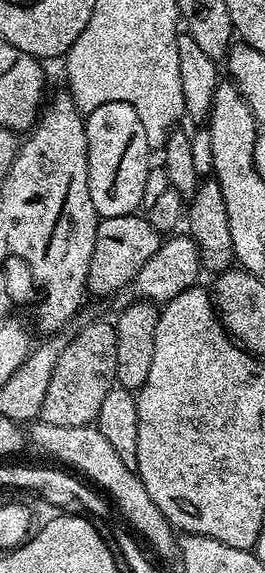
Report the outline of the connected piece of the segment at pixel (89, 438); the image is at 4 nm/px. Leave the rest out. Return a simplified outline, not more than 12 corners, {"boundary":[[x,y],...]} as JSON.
{"boundary":[[36,421],[29,439],[72,463],[161,554],[177,535],[95,425]]}

